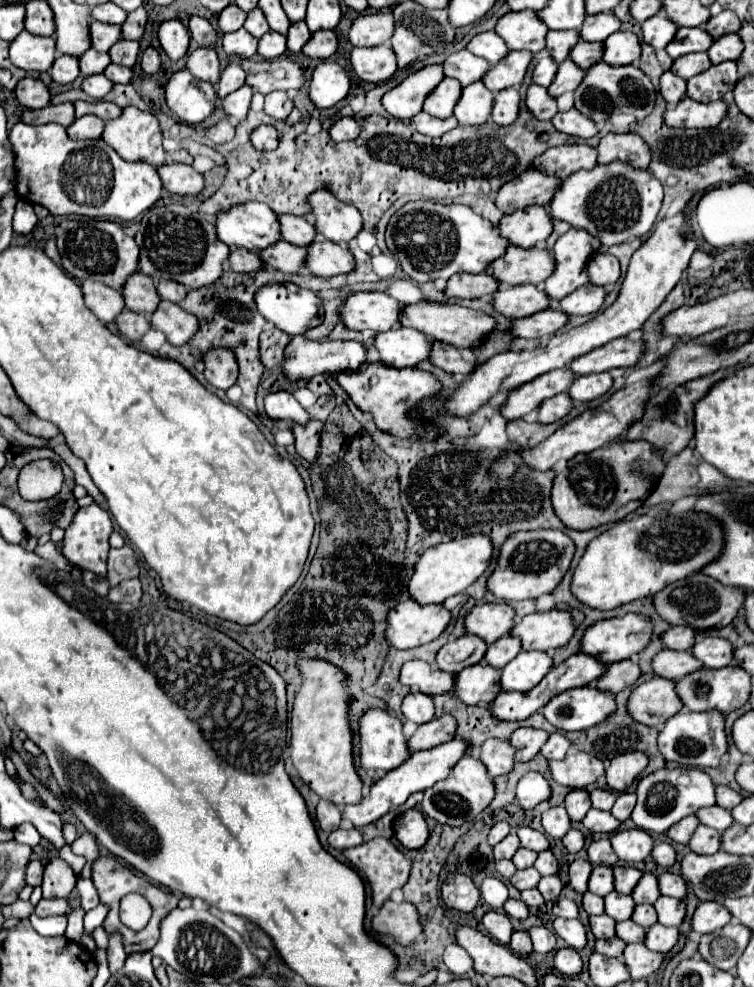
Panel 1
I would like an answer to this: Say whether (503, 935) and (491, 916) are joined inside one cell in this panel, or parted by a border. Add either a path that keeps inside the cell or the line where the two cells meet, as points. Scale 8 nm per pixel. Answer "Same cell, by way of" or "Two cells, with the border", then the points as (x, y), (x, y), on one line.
Same cell, by way of (495, 926)

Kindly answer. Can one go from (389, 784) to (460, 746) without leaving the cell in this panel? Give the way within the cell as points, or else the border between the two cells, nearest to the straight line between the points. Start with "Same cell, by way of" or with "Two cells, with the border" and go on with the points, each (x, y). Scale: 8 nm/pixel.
Same cell, by way of (401, 785)

